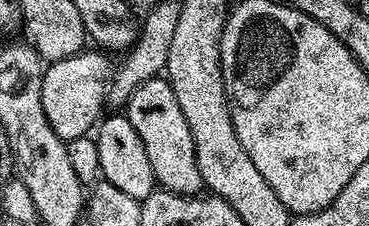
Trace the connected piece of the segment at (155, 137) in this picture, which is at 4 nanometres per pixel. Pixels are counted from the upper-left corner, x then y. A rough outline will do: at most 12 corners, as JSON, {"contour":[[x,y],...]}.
{"contour":[[168,79],[143,82],[123,115],[158,185],[203,185],[195,142]]}

